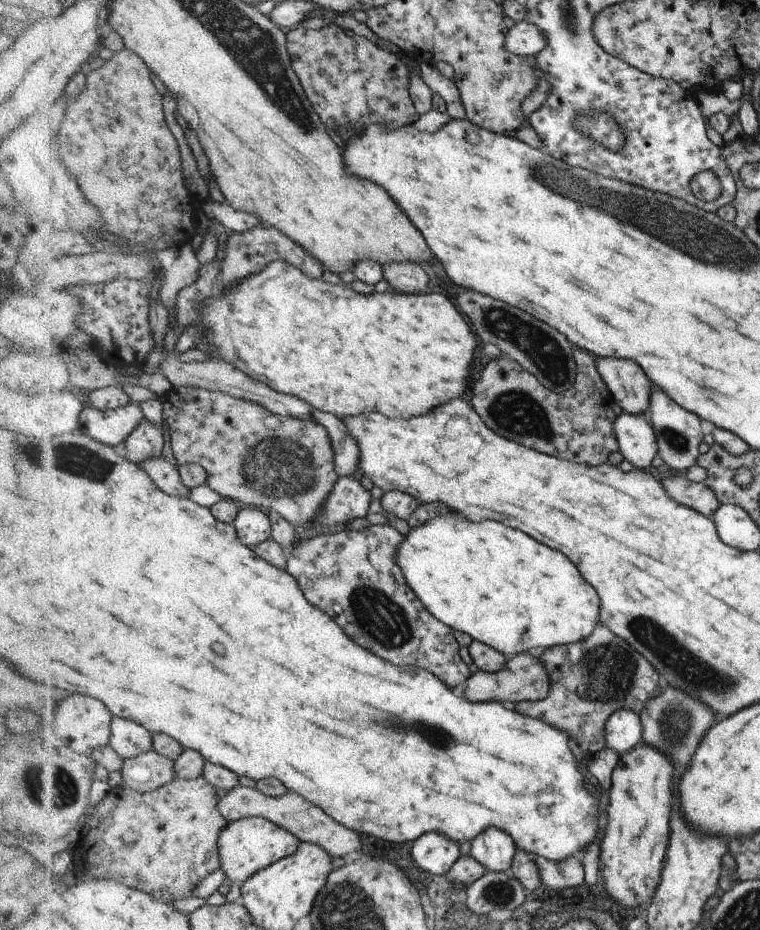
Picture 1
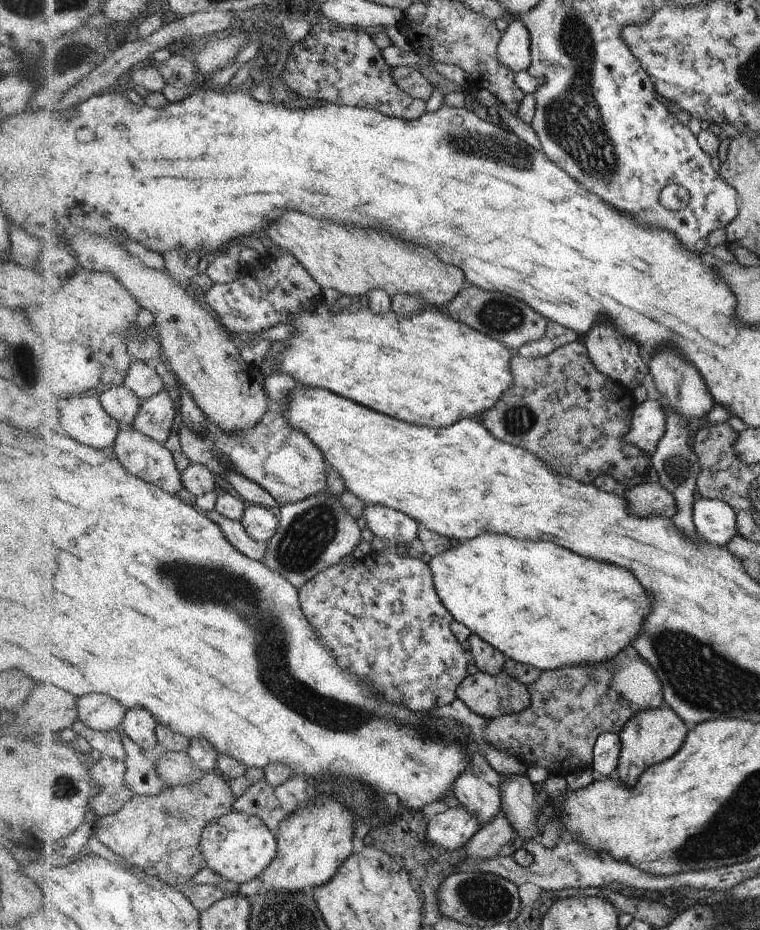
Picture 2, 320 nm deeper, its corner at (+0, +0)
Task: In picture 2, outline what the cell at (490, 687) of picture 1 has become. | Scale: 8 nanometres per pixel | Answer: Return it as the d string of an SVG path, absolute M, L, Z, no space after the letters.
M478 671L467 675L458 688L458 698L487 720L519 713L531 704L526 686L508 674L491 675Z

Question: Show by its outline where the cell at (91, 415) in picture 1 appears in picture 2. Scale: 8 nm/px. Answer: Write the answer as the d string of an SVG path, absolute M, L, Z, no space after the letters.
M85 394L57 397L63 433L100 450L115 446L120 421L104 408L102 398Z

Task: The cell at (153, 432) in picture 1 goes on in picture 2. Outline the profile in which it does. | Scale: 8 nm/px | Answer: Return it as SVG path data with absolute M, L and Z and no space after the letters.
M164 389L143 403L134 428L165 444L171 437L176 416L176 402Z

